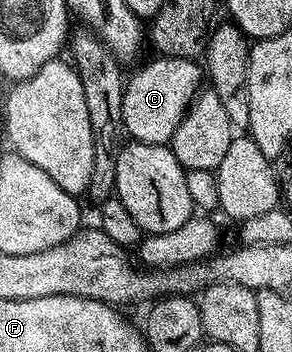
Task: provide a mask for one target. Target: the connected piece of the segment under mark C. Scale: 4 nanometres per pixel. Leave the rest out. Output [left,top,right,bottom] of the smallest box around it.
[122,55,204,145]

